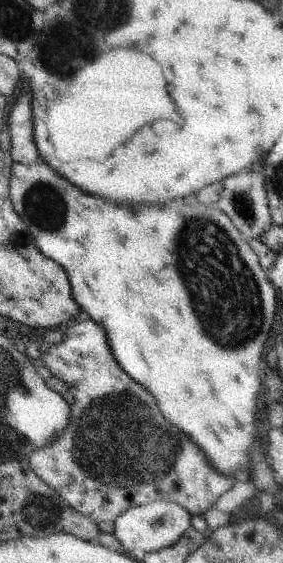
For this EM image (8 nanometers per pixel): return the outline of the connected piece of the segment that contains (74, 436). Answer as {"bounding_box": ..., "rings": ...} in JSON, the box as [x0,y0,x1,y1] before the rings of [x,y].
{"bounding_box":[30,320,237,523],"rings":[[[87,320],[87,322],[79,322],[79,324],[72,323],[65,328],[68,330],[68,333],[64,341],[62,343],[52,343],[50,346],[46,346],[47,349],[43,358],[46,365],[53,370],[54,376],[59,376],[61,380],[65,380],[67,384],[69,384],[69,390],[76,397],[75,402],[72,404],[73,418],[71,424],[69,424],[69,428],[65,430],[65,434],[63,434],[53,446],[47,446],[47,448],[37,450],[30,458],[32,467],[37,471],[37,474],[40,474],[41,478],[44,478],[45,482],[49,483],[49,486],[53,486],[55,490],[58,490],[63,495],[63,498],[69,501],[69,504],[71,504],[75,510],[79,510],[79,512],[82,512],[85,516],[94,518],[99,523],[109,521],[116,523],[123,514],[133,507],[145,506],[161,500],[179,502],[181,506],[185,506],[187,510],[191,510],[195,515],[203,515],[208,510],[211,510],[211,508],[221,500],[221,496],[225,496],[225,494],[237,484],[237,478],[225,476],[225,474],[217,472],[217,470],[211,466],[207,454],[205,454],[203,450],[199,450],[199,446],[197,446],[185,432],[181,432],[179,428],[175,428],[175,426],[163,416],[157,398],[155,398],[153,394],[149,394],[149,390],[145,390],[137,380],[133,380],[133,376],[121,366],[121,362],[117,360],[117,354],[113,352],[113,344],[111,340],[109,340],[109,332],[107,332],[101,324],[97,324],[95,320]]]}

